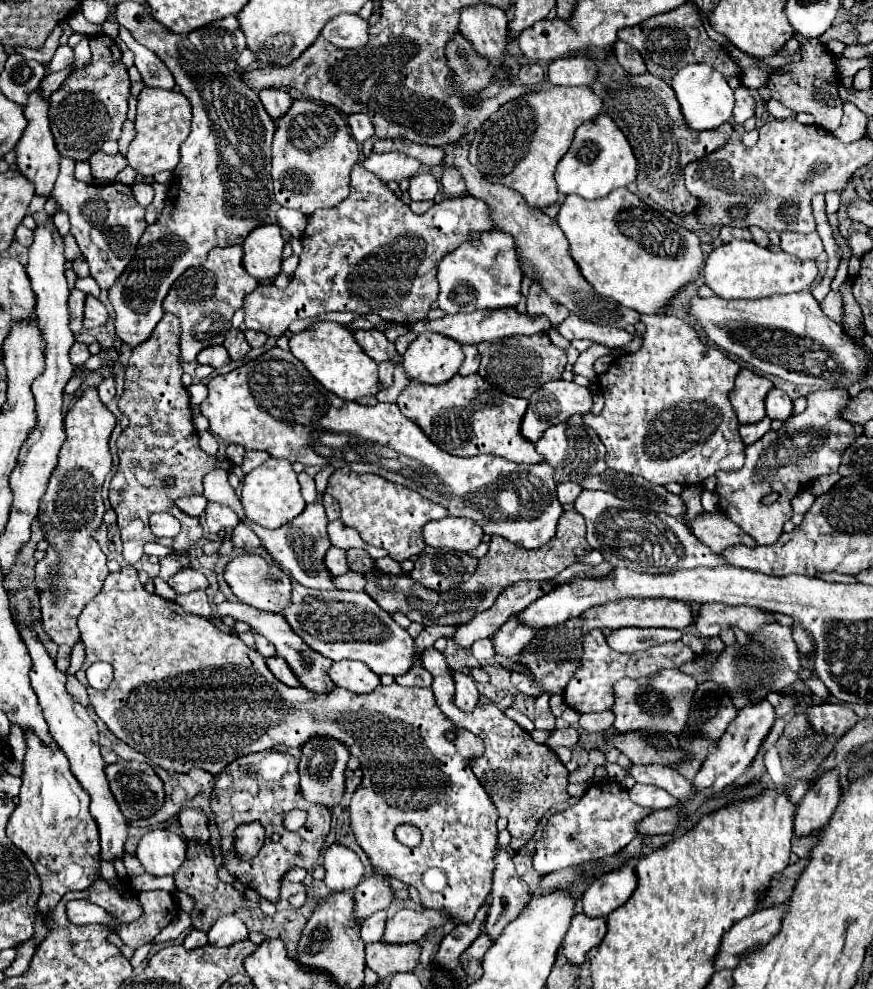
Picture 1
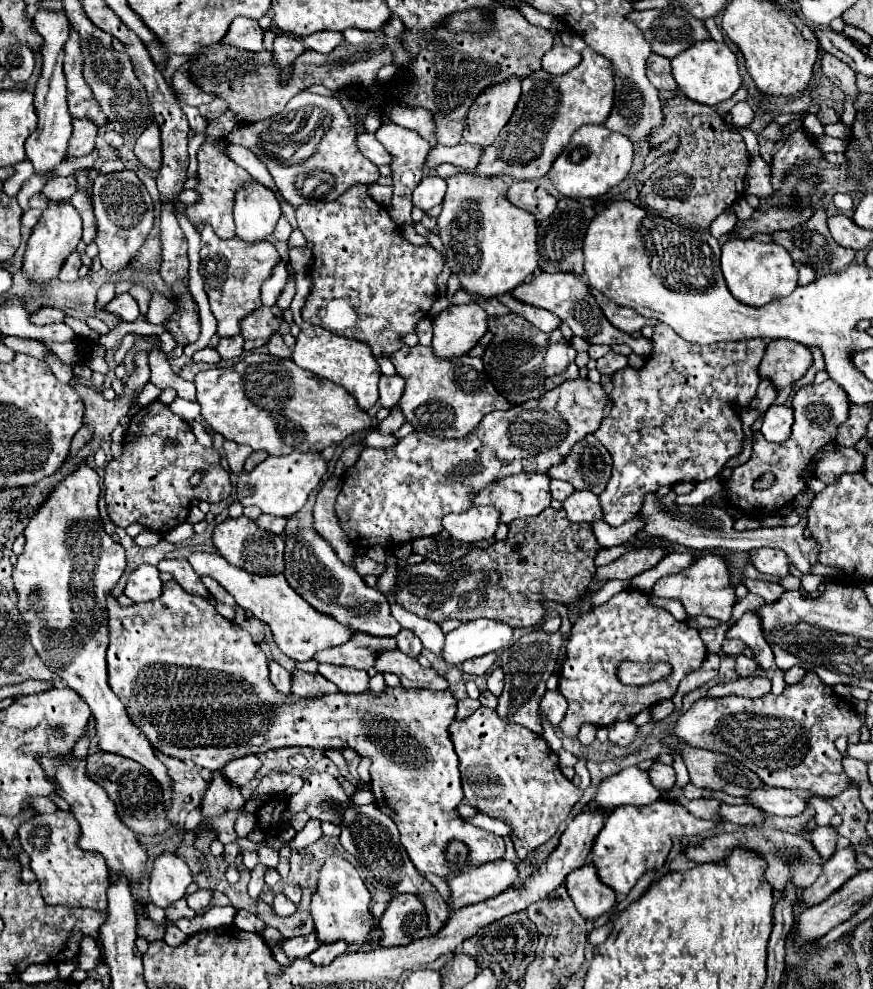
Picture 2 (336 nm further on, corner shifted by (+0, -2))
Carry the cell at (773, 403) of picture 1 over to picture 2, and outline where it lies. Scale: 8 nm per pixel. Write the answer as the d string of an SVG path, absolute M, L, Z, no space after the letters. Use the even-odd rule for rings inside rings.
M771 405L763 417L761 433L771 443L783 443L791 435L793 409L787 405Z

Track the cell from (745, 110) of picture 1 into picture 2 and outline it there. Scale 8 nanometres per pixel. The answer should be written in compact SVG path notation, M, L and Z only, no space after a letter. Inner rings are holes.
M739 101L733 109L731 109L731 121L733 125L749 125L753 119L753 109L749 107L747 101Z

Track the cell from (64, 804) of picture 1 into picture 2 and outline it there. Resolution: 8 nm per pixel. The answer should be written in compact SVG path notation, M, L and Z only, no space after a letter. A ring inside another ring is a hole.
M59 811L55 815L37 815L25 821L19 829L19 839L23 851L31 859L31 869L37 875L41 893L47 905L69 905L69 907L89 907L97 911L107 909L107 887L109 871L101 855L85 853L79 849L77 841L81 837L79 823L73 815Z

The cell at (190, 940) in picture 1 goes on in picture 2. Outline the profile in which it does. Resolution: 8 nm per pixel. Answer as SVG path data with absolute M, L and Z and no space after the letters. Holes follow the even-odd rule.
M167 923L167 929L165 929L165 937L163 937L163 941L167 943L167 945L171 945L171 947L177 947L177 945L181 945L183 941L185 941L187 937L173 925L173 923Z

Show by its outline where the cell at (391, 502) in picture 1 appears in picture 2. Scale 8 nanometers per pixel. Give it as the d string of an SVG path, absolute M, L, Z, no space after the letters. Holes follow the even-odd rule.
M575 379L547 391L545 397L513 405L507 411L491 411L485 419L481 419L477 429L461 439L439 439L423 431L413 431L399 439L395 447L367 447L359 455L357 463L345 473L343 491L335 501L337 521L355 547L373 547L375 543L399 545L417 537L433 537L443 529L441 519L447 513L463 513L471 509L475 495L489 483L519 473L547 473L553 465L563 463L577 441L597 431L611 407L613 403L601 385L595 385L589 379Z

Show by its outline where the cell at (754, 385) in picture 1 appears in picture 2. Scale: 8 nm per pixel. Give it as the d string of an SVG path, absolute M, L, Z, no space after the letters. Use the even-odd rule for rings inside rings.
M789 339L771 341L765 349L759 373L777 389L783 389L801 379L813 365L811 349Z

